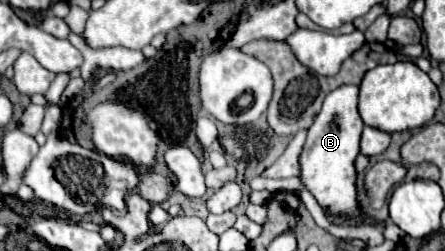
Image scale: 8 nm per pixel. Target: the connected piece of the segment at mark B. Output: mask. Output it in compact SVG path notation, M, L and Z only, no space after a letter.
M345 85L331 91L315 123L309 127L307 143L301 153L301 183L315 195L321 207L339 215L361 215L357 209L355 191L355 157L359 155L359 139L363 131L363 121L357 113L357 85Z

